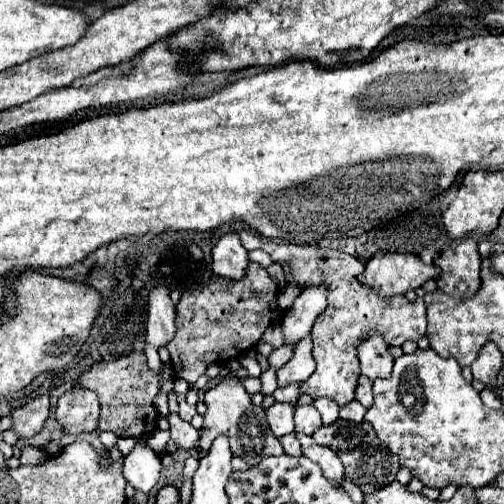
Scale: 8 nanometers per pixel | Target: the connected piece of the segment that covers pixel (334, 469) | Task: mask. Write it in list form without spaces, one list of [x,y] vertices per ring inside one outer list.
[[[295,432],[295,436],[297,436],[297,440],[301,442],[303,456],[311,458],[313,462],[317,462],[317,464],[321,466],[323,474],[325,474],[333,484],[341,486],[341,478],[343,478],[343,474],[345,474],[345,472],[343,472],[343,464],[341,464],[341,460],[339,460],[339,456],[337,456],[333,450],[329,450],[329,448],[325,448],[325,446],[315,444],[315,442],[313,442],[313,438],[311,438],[311,436],[307,436],[307,434]]]

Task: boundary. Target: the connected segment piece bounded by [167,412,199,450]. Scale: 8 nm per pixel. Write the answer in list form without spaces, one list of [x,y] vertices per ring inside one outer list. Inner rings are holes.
[[[171,412],[171,414],[167,416],[167,420],[169,420],[169,424],[171,424],[171,428],[169,428],[171,440],[175,440],[175,442],[179,444],[179,448],[193,450],[197,438],[199,438],[199,432],[197,432],[189,422],[181,420],[179,414],[175,414],[175,412]]]

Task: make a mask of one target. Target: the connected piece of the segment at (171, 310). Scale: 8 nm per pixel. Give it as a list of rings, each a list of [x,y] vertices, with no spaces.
[[[155,284],[153,294],[149,294],[149,318],[147,318],[147,342],[155,348],[165,346],[175,334],[175,306],[169,298],[169,290],[165,284]]]

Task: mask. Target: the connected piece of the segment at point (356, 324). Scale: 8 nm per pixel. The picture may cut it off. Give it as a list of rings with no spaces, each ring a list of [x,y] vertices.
[[[241,230],[239,238],[247,250],[261,248],[267,254],[271,254],[275,262],[289,262],[291,266],[289,282],[299,282],[301,286],[309,286],[309,284],[329,286],[329,296],[327,296],[329,304],[325,312],[317,318],[319,322],[313,324],[311,330],[313,358],[317,362],[317,368],[311,374],[311,378],[301,386],[301,390],[311,394],[313,398],[323,398],[323,396],[333,398],[337,400],[339,406],[355,398],[353,392],[359,376],[359,360],[355,356],[355,348],[359,346],[359,340],[369,330],[377,330],[379,334],[383,334],[389,346],[401,346],[405,340],[419,340],[421,336],[425,336],[427,320],[425,314],[421,314],[421,298],[417,298],[415,302],[409,302],[405,296],[385,298],[375,288],[363,286],[357,280],[357,276],[363,270],[363,262],[359,262],[355,256],[337,250],[313,248],[313,246],[277,244],[249,230]]]

